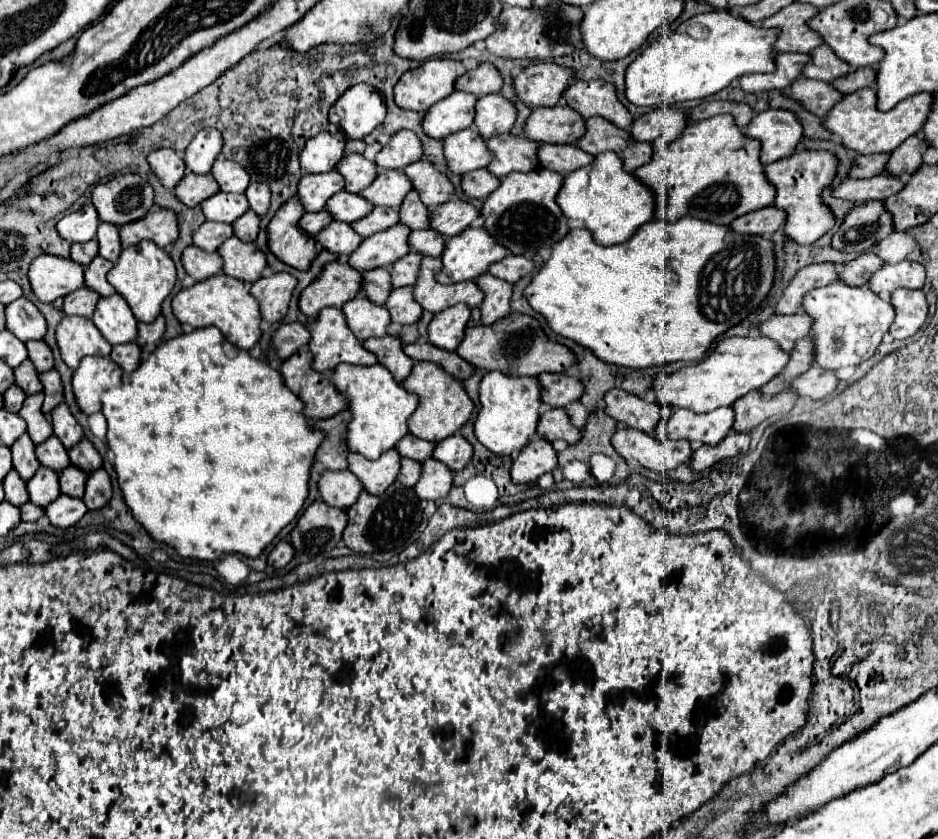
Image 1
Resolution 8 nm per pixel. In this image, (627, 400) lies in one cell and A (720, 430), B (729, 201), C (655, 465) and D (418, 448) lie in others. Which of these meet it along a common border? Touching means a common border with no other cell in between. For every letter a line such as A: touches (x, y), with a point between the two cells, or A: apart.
A: touches (656, 425)
B: apart
C: touches (635, 429)
D: apart

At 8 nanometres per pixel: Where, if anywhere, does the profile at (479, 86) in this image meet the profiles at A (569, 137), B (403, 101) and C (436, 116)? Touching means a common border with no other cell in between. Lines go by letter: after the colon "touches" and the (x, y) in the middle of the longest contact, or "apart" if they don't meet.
A: apart
B: touches (457, 80)
C: touches (466, 92)

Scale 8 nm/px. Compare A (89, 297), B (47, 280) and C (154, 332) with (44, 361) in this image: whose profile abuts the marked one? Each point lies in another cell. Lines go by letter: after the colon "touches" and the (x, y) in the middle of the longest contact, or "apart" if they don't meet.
A: apart
B: apart
C: apart

